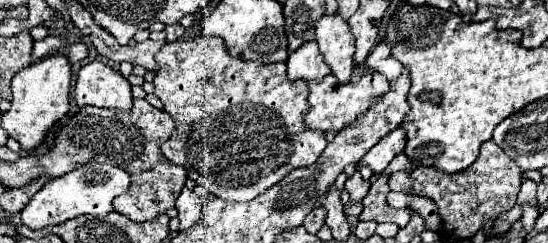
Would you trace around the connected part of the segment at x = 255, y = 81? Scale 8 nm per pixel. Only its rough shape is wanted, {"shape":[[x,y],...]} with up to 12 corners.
{"shape":[[220,37],[166,43],[160,151],[250,201],[312,165],[308,85]]}

